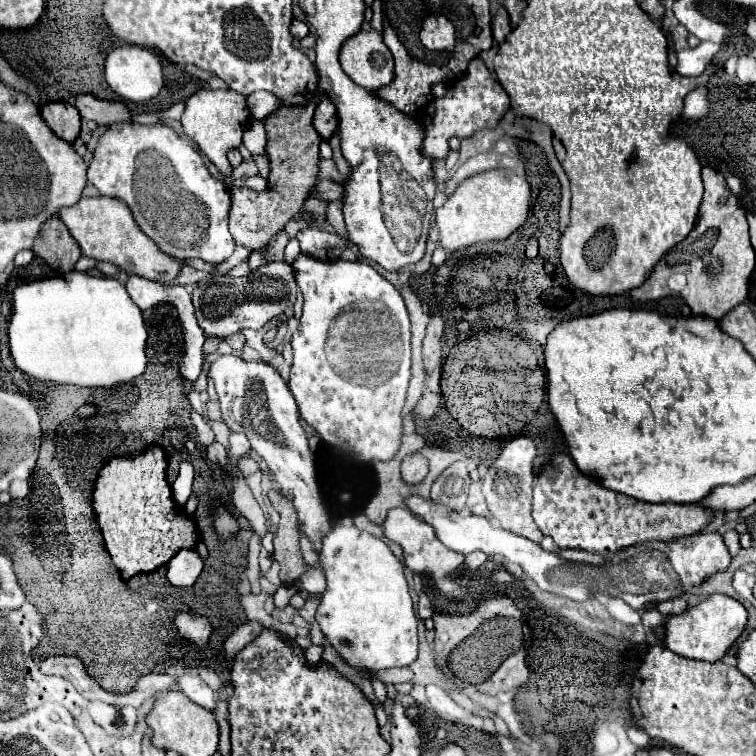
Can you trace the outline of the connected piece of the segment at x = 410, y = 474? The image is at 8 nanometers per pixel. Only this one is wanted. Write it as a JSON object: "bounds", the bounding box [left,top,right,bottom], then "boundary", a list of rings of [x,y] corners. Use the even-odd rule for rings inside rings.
{"bounds":[402,452,428,484],"boundary":[[[412,452],[402,460],[402,480],[408,484],[418,484],[428,474],[428,460],[420,452]]]}

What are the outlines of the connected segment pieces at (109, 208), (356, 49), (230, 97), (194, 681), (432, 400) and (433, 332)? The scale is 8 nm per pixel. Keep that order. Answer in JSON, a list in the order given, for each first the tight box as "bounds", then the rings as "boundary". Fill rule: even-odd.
[{"bounds":[60,198,184,284],"boundary":[[[80,198],[78,204],[62,208],[60,218],[80,244],[84,256],[110,262],[120,270],[126,270],[128,274],[138,274],[148,280],[170,284],[184,266],[182,260],[162,252],[158,244],[140,230],[130,214],[130,208],[118,198]]]},{"bounds":[340,28,394,92],"boundary":[[[362,28],[344,42],[340,64],[354,84],[370,92],[376,92],[394,80],[392,52],[382,42],[382,34],[372,28]]]},{"bounds":[182,90,250,180],"boundary":[[[198,90],[186,100],[186,110],[182,114],[182,128],[188,138],[192,138],[200,152],[204,152],[210,162],[218,168],[224,180],[232,180],[232,166],[226,158],[226,152],[242,144],[242,132],[250,122],[250,110],[246,98],[232,90]]]},{"bounds":[176,672,216,710],"boundary":[[[182,672],[176,676],[176,686],[196,704],[214,710],[216,708],[216,698],[214,698],[214,690],[208,688],[202,678],[194,672]]]},{"bounds":[414,390,442,418],"boundary":[[[426,390],[422,394],[422,398],[418,400],[416,408],[414,408],[414,416],[422,416],[422,418],[434,418],[436,412],[442,406],[442,398],[430,390]]]},{"bounds":[424,316,444,374],"boundary":[[[432,316],[424,336],[424,372],[426,374],[430,374],[436,366],[442,364],[442,346],[440,346],[442,330],[444,330],[444,320],[440,316]]]}]

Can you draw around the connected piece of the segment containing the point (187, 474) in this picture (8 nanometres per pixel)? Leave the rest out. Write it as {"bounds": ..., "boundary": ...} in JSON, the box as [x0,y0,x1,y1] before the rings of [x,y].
{"bounds":[172,462,194,506],"boundary":[[[182,462],[180,464],[180,476],[172,484],[174,502],[178,506],[184,506],[186,500],[188,500],[188,496],[192,494],[192,482],[194,482],[194,468],[192,468],[190,462]]]}

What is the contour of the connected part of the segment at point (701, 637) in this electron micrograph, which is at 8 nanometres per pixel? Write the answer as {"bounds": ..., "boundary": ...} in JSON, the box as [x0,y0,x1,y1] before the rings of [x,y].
{"bounds":[664,594,746,662],"boundary":[[[714,594],[708,596],[704,602],[684,610],[678,616],[668,618],[666,622],[666,634],[664,634],[664,646],[670,648],[672,652],[694,658],[694,660],[704,660],[704,662],[718,662],[726,654],[726,650],[734,644],[734,640],[742,634],[746,626],[746,608],[724,594]]]}

